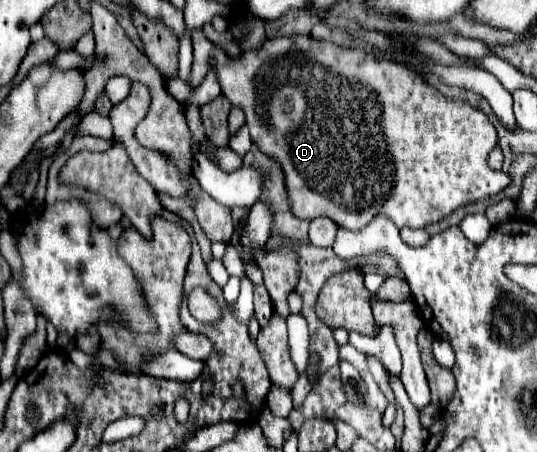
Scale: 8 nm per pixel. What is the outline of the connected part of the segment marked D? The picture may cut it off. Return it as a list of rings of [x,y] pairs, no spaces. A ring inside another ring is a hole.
[[[193,30],[193,64],[191,64],[191,74],[189,74],[189,86],[197,88],[207,70],[209,70],[209,58],[215,56],[217,58],[217,74],[219,74],[219,84],[223,90],[223,96],[233,104],[245,110],[247,116],[247,126],[251,130],[251,138],[253,142],[271,158],[275,158],[283,172],[285,172],[285,180],[287,180],[287,192],[289,192],[289,202],[291,208],[295,212],[295,216],[299,218],[319,218],[325,216],[329,220],[333,220],[337,226],[343,226],[347,230],[363,230],[365,226],[369,226],[373,222],[373,218],[377,214],[387,216],[399,230],[401,228],[427,228],[429,224],[435,224],[439,220],[443,220],[445,216],[449,216],[451,212],[455,212],[457,208],[477,202],[481,198],[487,196],[495,196],[501,190],[505,190],[507,186],[511,186],[511,176],[505,172],[495,172],[487,166],[487,156],[489,152],[497,146],[497,130],[495,126],[489,122],[489,118],[481,112],[471,108],[467,102],[455,102],[445,98],[437,88],[429,86],[417,72],[413,72],[411,68],[403,66],[403,64],[395,64],[393,60],[385,58],[385,56],[373,56],[367,54],[363,50],[349,50],[349,48],[341,48],[335,46],[331,42],[323,42],[323,40],[313,40],[311,36],[301,36],[301,34],[293,34],[293,36],[277,36],[271,38],[263,44],[263,48],[259,50],[247,50],[243,52],[239,58],[229,58],[225,52],[217,50],[213,42],[209,42],[205,38],[205,34],[201,30]]]

